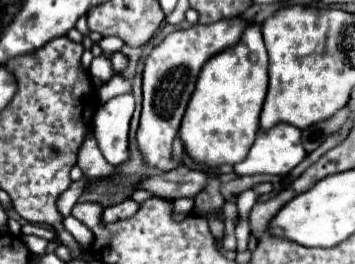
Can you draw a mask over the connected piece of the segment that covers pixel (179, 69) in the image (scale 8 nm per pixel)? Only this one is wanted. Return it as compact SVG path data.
M229 18L207 26L195 24L187 30L171 32L157 48L151 50L143 68L143 112L139 122L141 126L137 130L139 150L149 166L157 166L161 170L175 170L179 166L179 162L173 160L171 144L193 94L199 70L211 56L237 44L247 26L249 24L241 18Z

